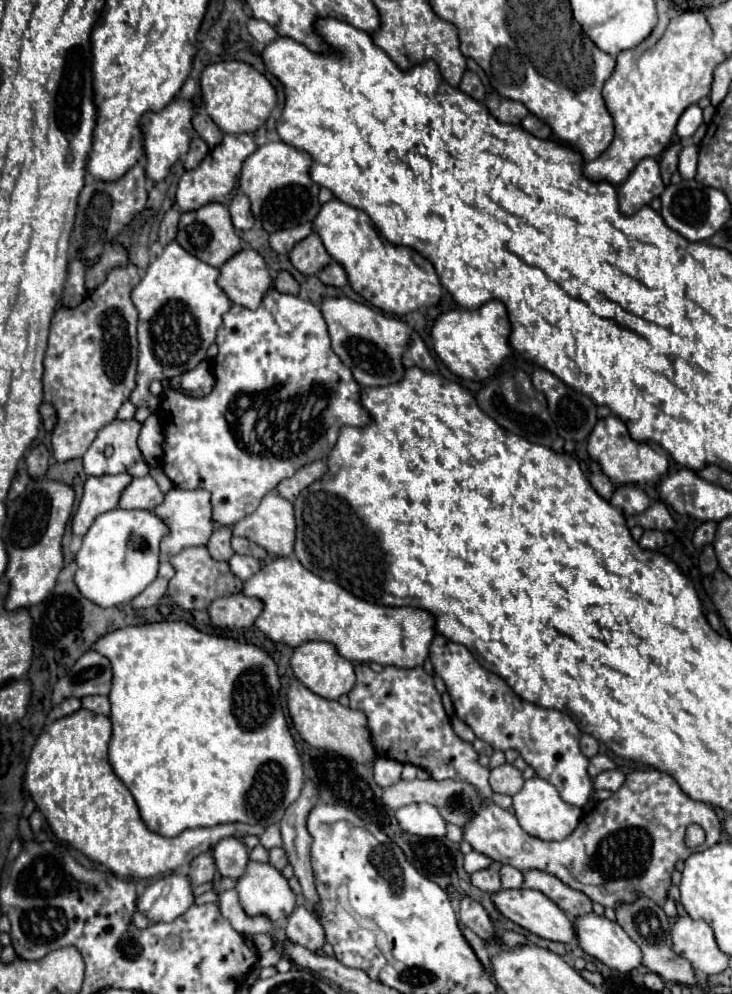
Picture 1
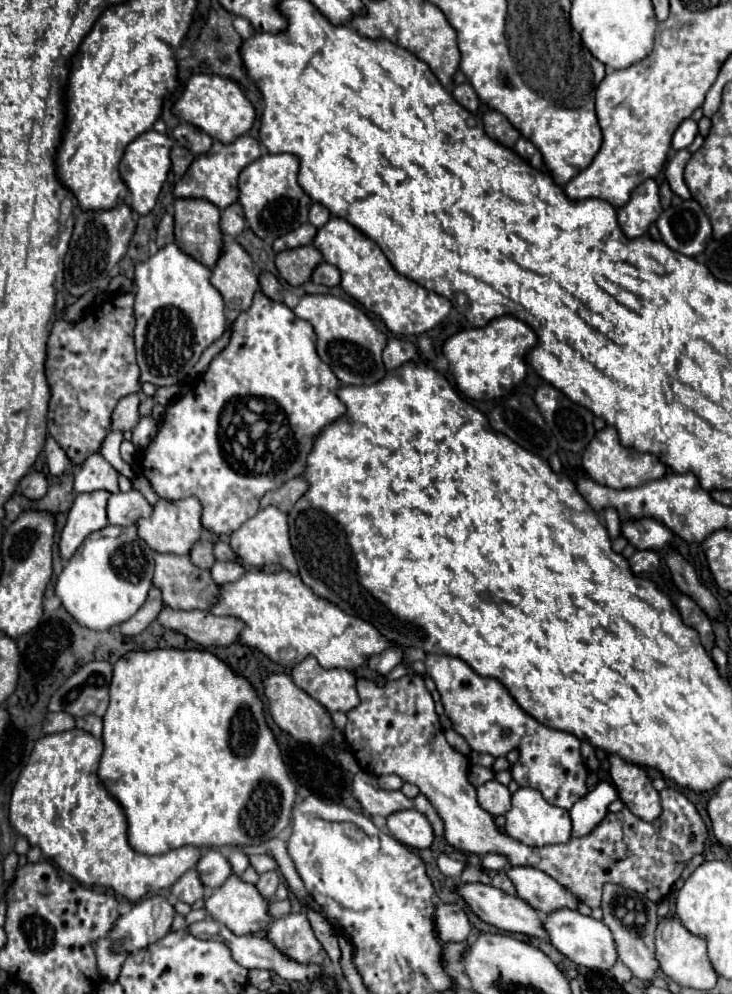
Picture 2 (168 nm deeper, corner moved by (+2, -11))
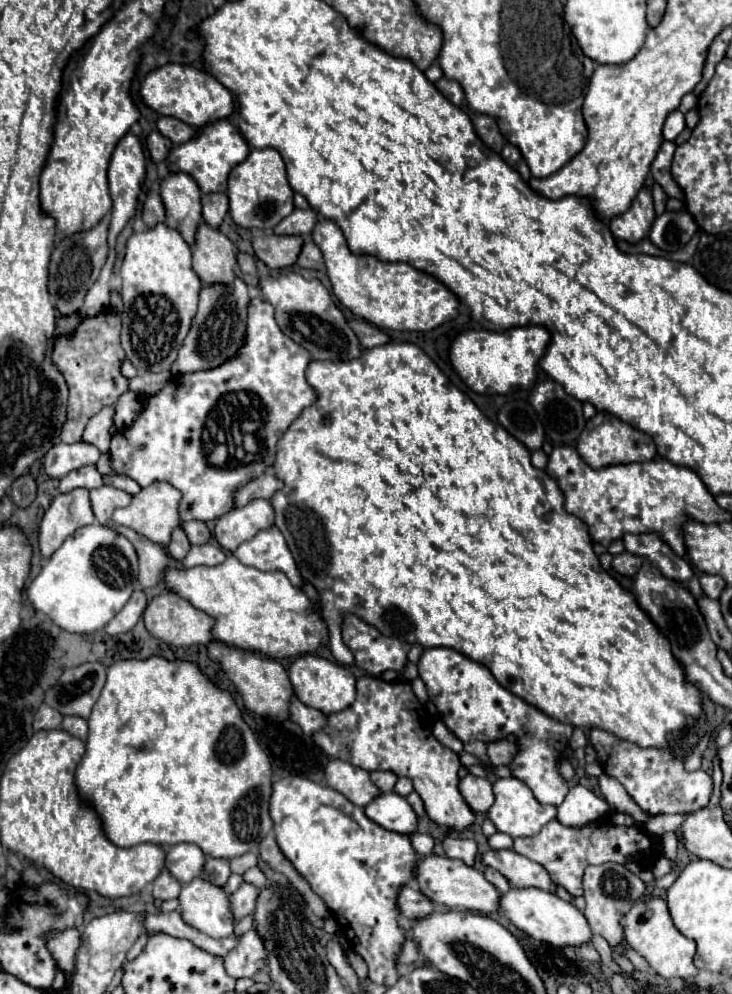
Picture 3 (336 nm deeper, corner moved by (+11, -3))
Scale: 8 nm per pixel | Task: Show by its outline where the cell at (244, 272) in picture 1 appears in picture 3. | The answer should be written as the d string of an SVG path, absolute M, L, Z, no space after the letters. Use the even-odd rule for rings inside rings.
M199 224L193 244L193 270L205 284L233 284L237 270L237 248L219 230Z

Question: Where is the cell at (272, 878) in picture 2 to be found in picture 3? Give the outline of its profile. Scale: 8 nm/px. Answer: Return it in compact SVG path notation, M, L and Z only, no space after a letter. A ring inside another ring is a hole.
M243 882L241 888L229 896L229 908L233 914L233 922L239 922L241 918L253 914L255 900L257 900L257 888L253 884Z

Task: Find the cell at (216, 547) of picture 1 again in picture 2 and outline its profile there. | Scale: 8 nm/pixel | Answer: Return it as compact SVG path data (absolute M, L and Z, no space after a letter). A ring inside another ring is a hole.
M208 540L196 542L194 548L190 550L190 558L198 568L210 570L210 566L214 566L214 562L216 562L216 558L214 558L214 542L208 542Z

